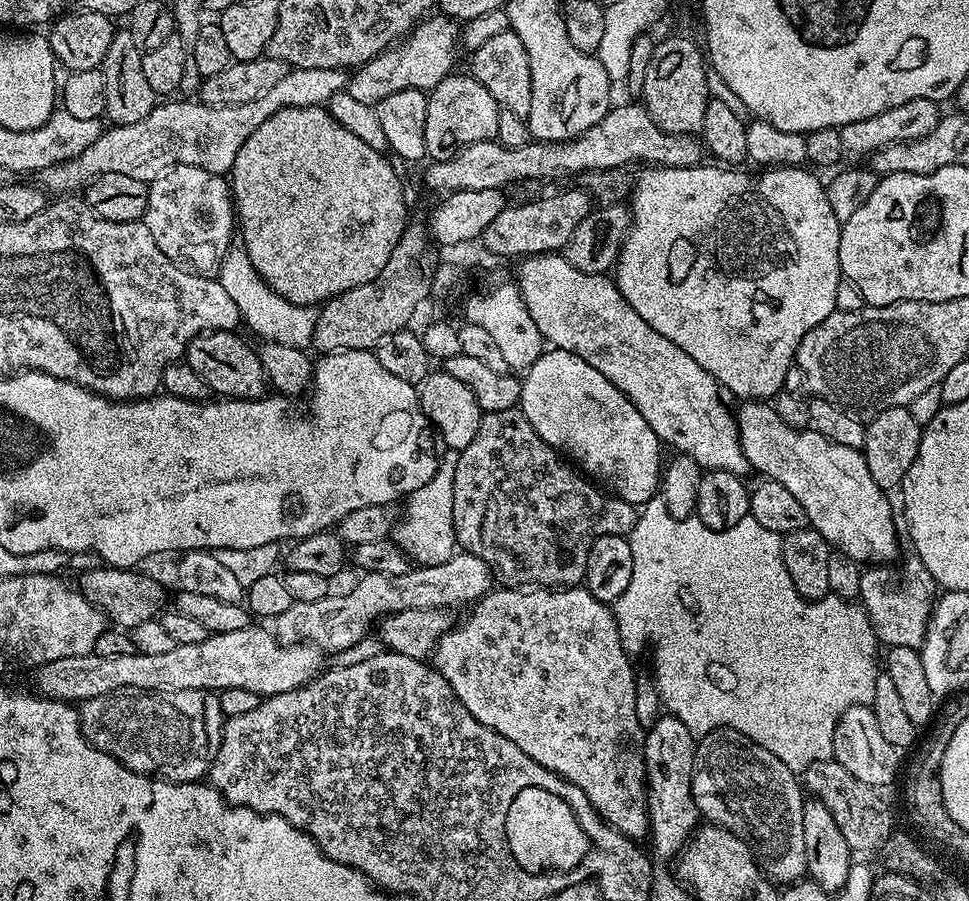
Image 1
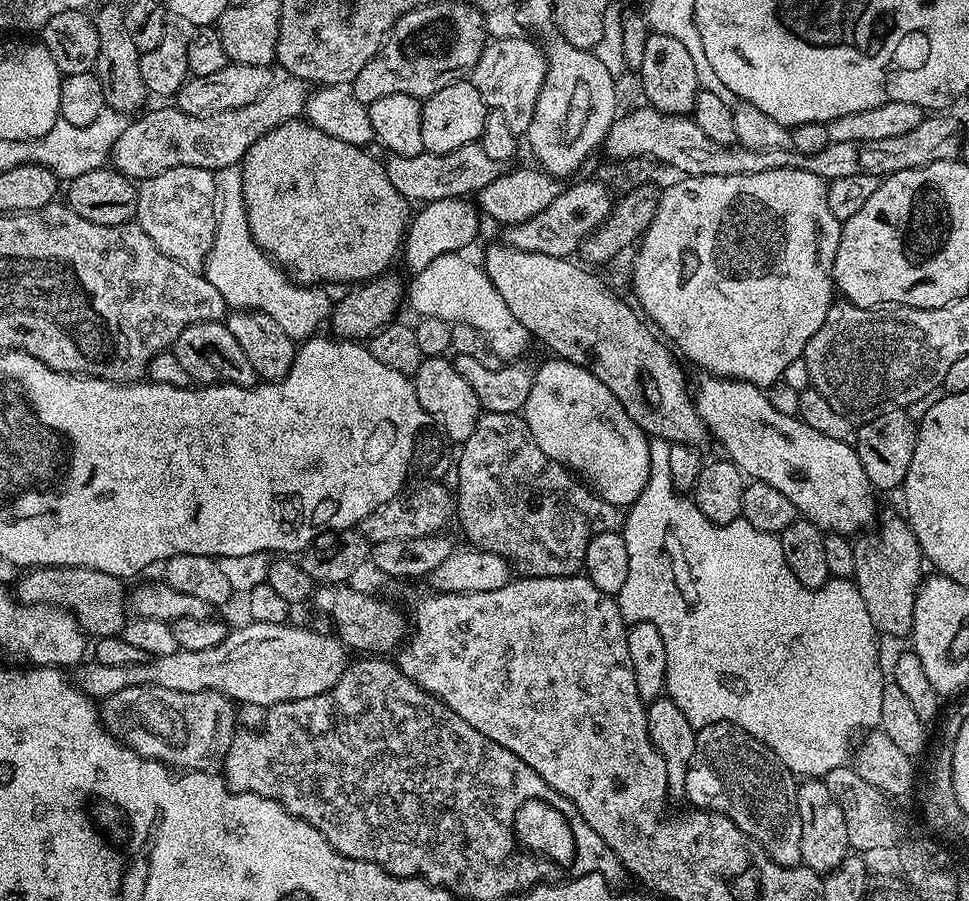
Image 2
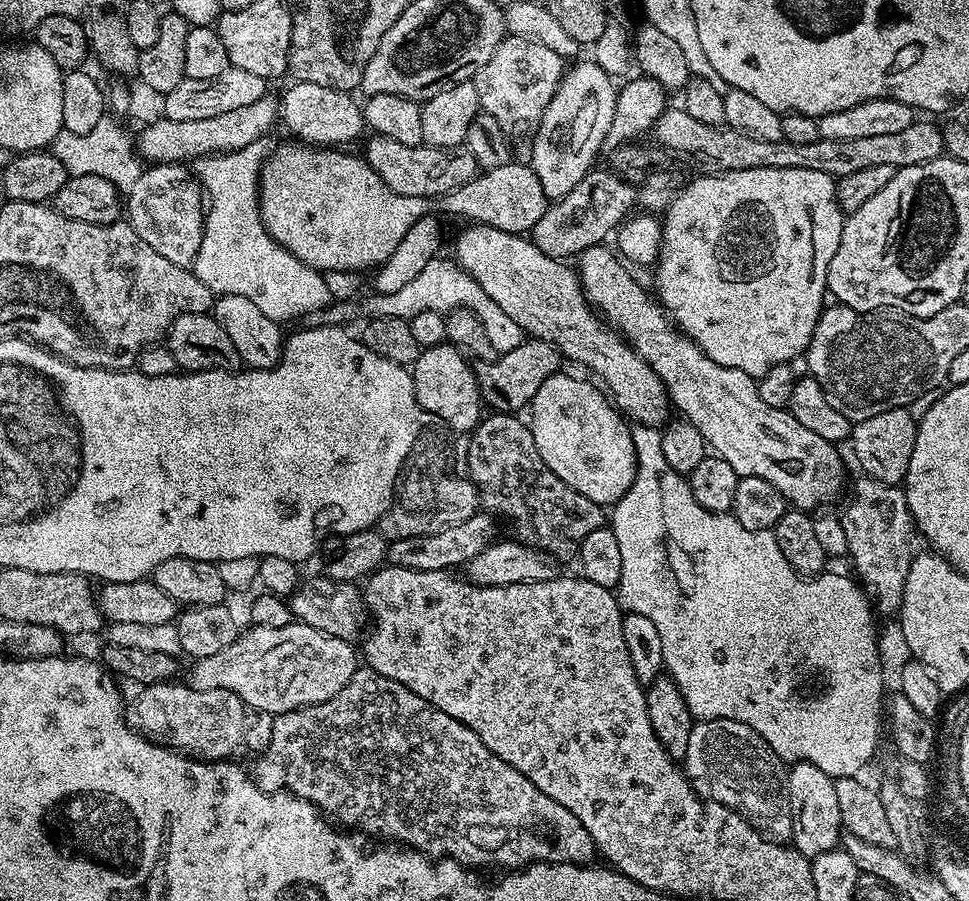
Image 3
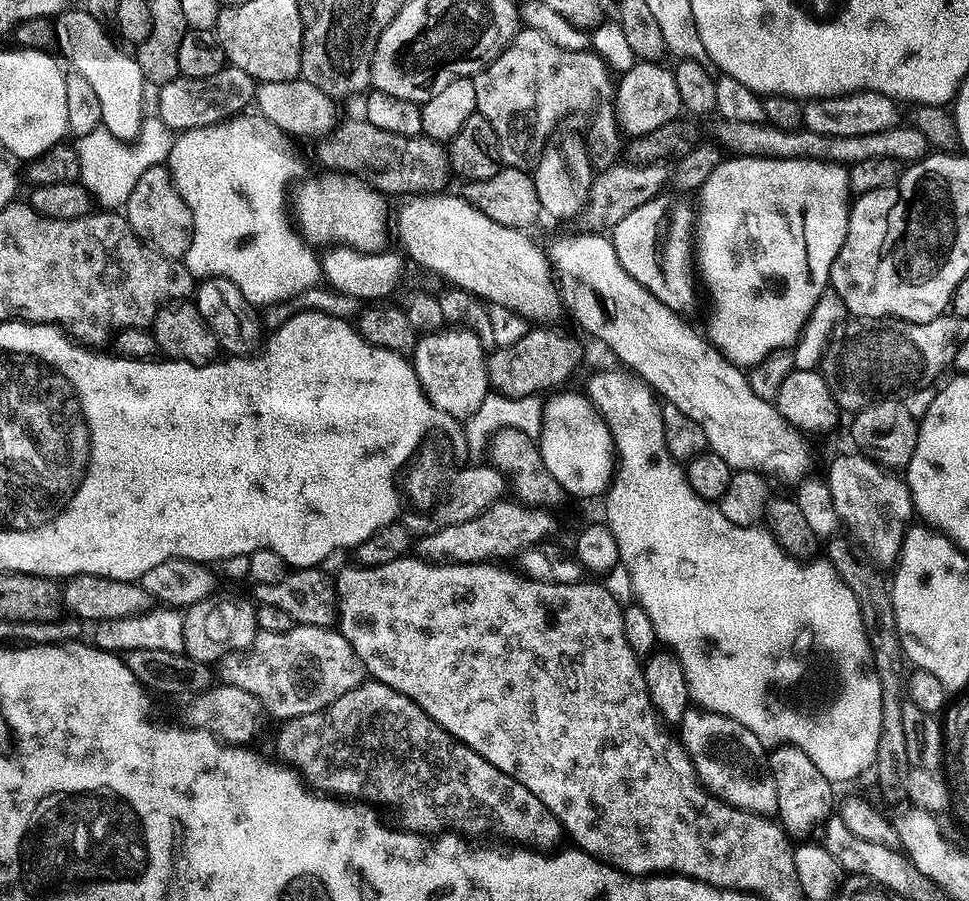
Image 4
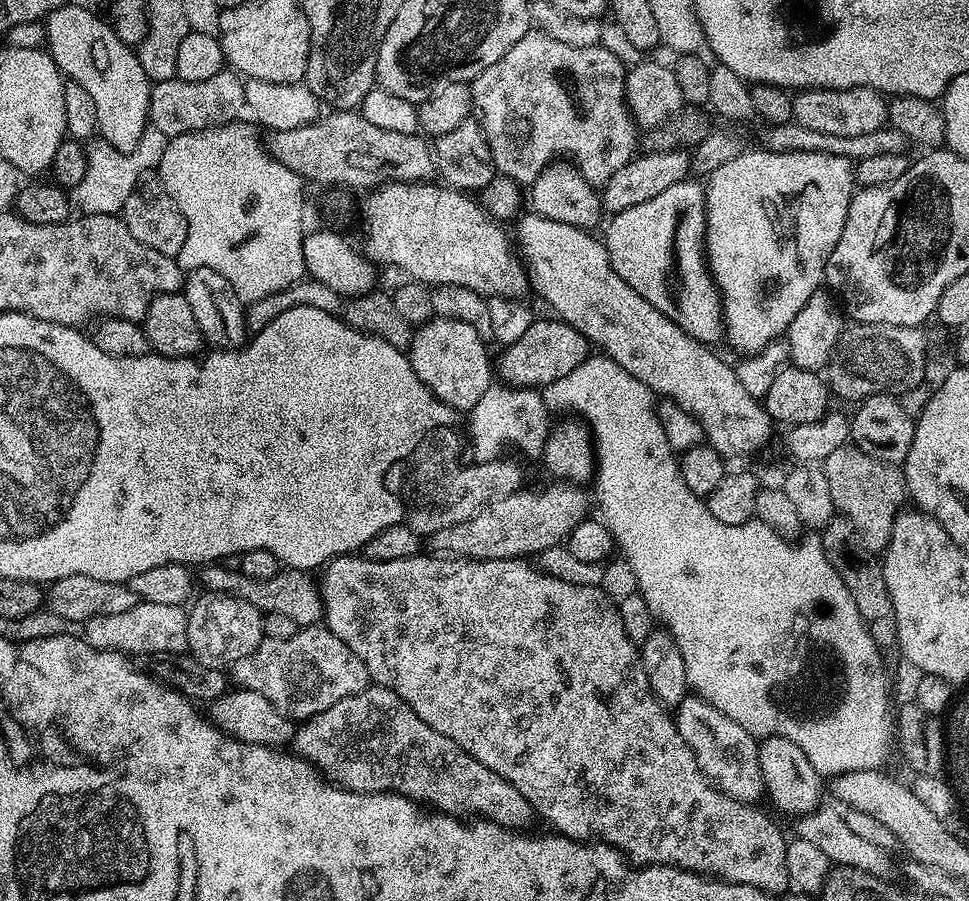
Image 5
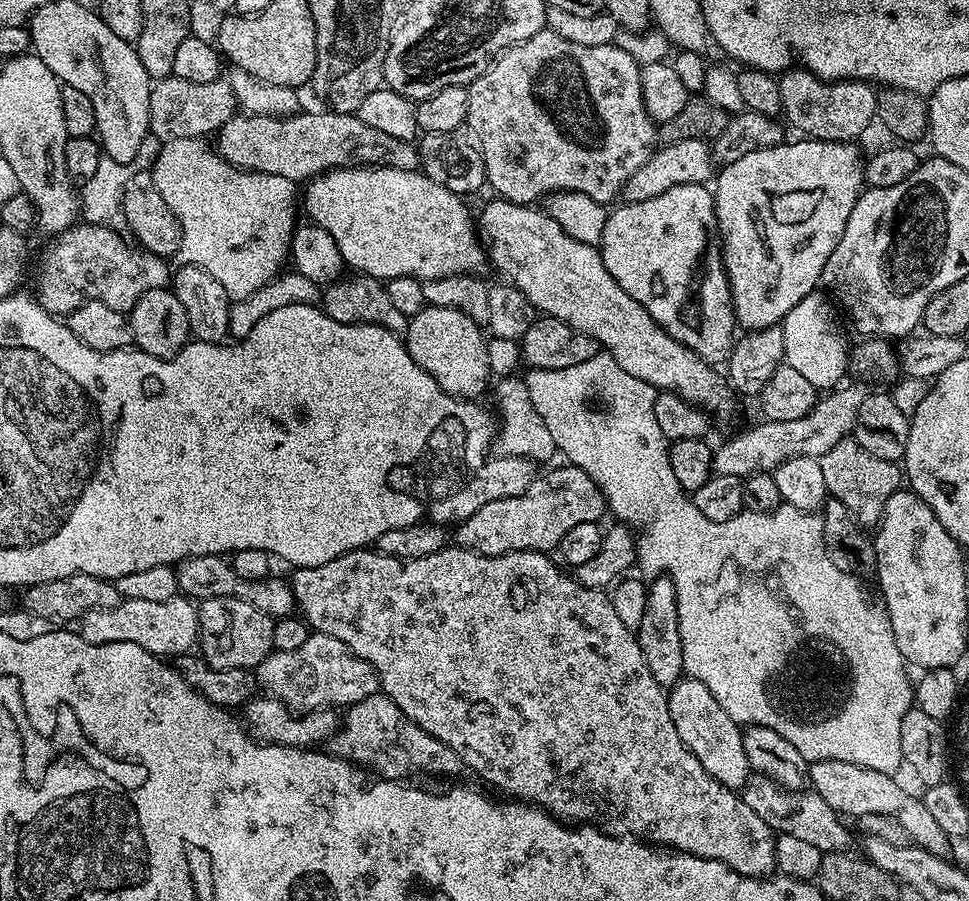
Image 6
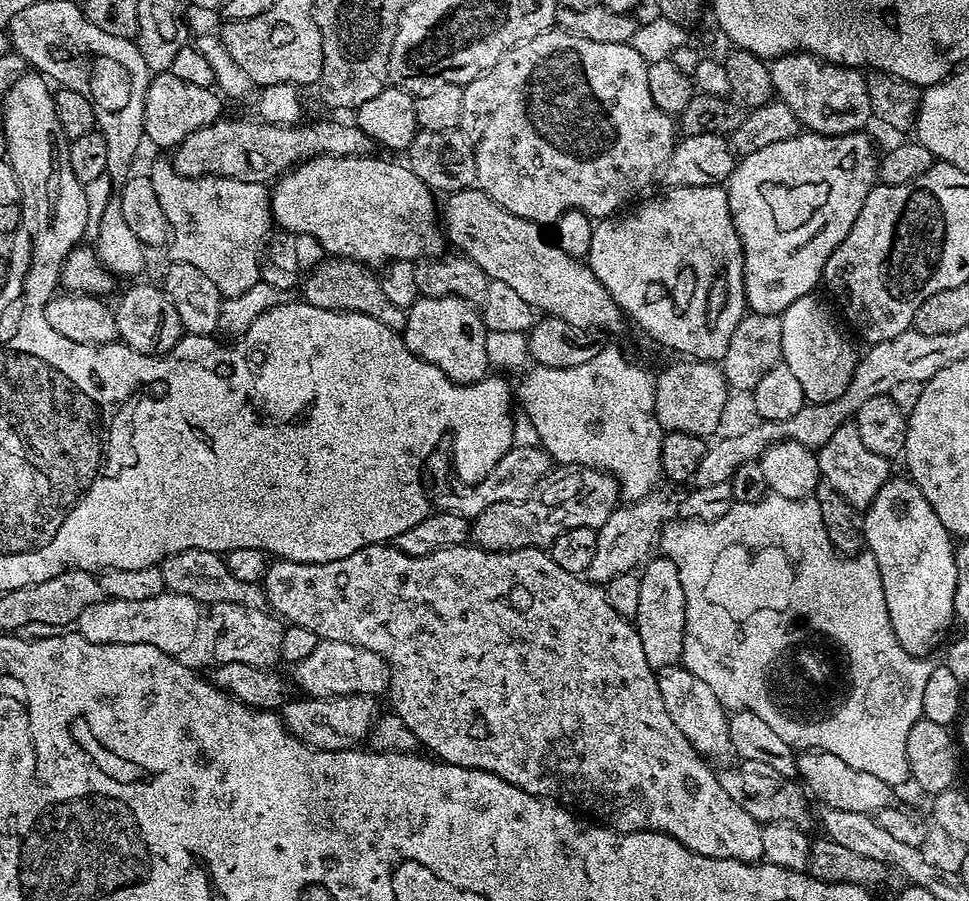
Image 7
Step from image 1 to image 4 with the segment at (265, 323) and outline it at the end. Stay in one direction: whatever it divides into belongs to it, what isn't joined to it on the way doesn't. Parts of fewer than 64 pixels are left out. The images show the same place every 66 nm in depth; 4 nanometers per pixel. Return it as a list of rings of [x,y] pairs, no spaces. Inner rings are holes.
[[[248,115],[177,135],[166,167],[172,173],[176,193],[192,211],[192,241],[182,262],[193,277],[229,280],[253,306],[271,306],[295,301],[304,292],[315,289],[322,280],[322,264],[304,238],[297,231],[288,230],[280,213],[284,208],[284,183],[296,172],[296,156],[288,145],[290,137],[265,116]]]

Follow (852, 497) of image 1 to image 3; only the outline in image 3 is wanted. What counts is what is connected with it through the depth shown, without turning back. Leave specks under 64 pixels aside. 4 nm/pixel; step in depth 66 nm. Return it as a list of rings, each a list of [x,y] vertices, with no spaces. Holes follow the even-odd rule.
[[[596,244],[592,248],[586,249],[585,252],[580,253],[578,257],[578,263],[580,263],[580,268],[578,267],[578,275],[580,277],[580,285],[584,287],[584,291],[588,297],[589,304],[592,305],[593,309],[607,323],[611,324],[625,340],[631,344],[632,348],[636,353],[641,356],[655,370],[656,373],[660,376],[660,381],[664,383],[664,388],[668,391],[668,397],[670,399],[670,404],[673,409],[676,408],[681,417],[685,420],[689,420],[694,426],[698,426],[698,430],[702,434],[704,441],[708,443],[709,449],[715,455],[726,458],[726,462],[730,462],[730,466],[734,466],[736,473],[742,476],[757,476],[758,478],[766,478],[766,482],[770,482],[770,486],[774,486],[779,490],[788,499],[789,505],[796,510],[816,510],[821,506],[828,506],[831,500],[836,500],[840,496],[840,491],[845,491],[846,480],[844,484],[844,460],[840,457],[840,448],[837,445],[831,444],[826,438],[821,438],[818,434],[814,434],[814,430],[810,430],[806,426],[802,426],[802,422],[798,422],[798,418],[794,418],[789,414],[788,411],[782,408],[775,408],[770,406],[767,402],[762,402],[762,394],[758,394],[758,383],[750,375],[746,374],[742,370],[734,370],[730,366],[722,366],[718,362],[714,362],[709,358],[709,356],[702,351],[700,347],[690,339],[689,336],[685,336],[679,328],[675,327],[673,321],[670,319],[667,312],[660,307],[659,303],[650,295],[649,289],[648,292],[627,272],[624,267],[626,267],[625,261],[621,259],[619,255],[611,247],[605,246],[604,244]]]

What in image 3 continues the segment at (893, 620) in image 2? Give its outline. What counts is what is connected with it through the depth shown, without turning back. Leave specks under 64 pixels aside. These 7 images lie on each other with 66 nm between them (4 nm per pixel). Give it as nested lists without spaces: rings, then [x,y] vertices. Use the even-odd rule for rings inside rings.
[[[860,474],[857,477],[850,484],[852,497],[849,498],[844,512],[839,513],[842,530],[846,530],[848,556],[856,567],[855,575],[870,597],[875,611],[896,614],[900,611],[900,603],[904,597],[906,574],[910,574],[912,557],[918,552],[918,529],[912,521],[903,487],[878,482],[873,476]]]

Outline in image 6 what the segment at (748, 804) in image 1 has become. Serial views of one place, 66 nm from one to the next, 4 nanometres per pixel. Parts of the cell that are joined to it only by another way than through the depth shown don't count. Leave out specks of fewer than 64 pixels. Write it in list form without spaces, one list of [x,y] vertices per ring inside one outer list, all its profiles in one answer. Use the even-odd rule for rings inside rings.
[[[681,678],[679,682],[672,685],[667,697],[670,718],[674,718],[674,730],[678,730],[678,738],[682,738],[682,742],[686,742],[690,754],[694,754],[698,758],[698,762],[702,762],[706,774],[710,774],[719,784],[725,784],[727,788],[743,789],[744,783],[749,776],[753,775],[754,769],[750,758],[746,758],[746,746],[741,725],[736,724],[734,718],[730,718],[730,714],[726,714],[726,710],[722,710],[722,706],[718,706],[714,694],[710,694],[710,690],[706,690],[706,686],[702,686],[702,682],[697,680]]]

